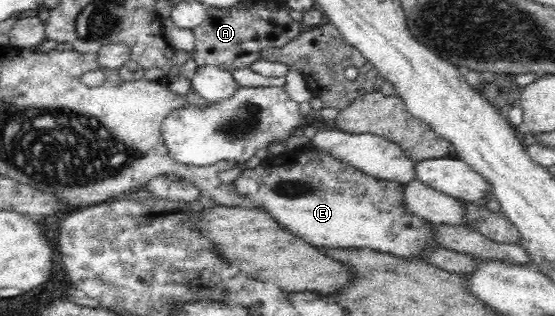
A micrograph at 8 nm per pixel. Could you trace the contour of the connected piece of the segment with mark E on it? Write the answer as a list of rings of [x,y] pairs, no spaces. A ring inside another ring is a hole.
[[[311,144],[263,158],[254,169],[243,170],[231,184],[246,206],[269,212],[279,226],[315,248],[367,248],[399,258],[420,258],[419,253],[425,247],[434,245],[430,222],[411,214],[403,206],[403,186],[400,183],[375,179]]]

